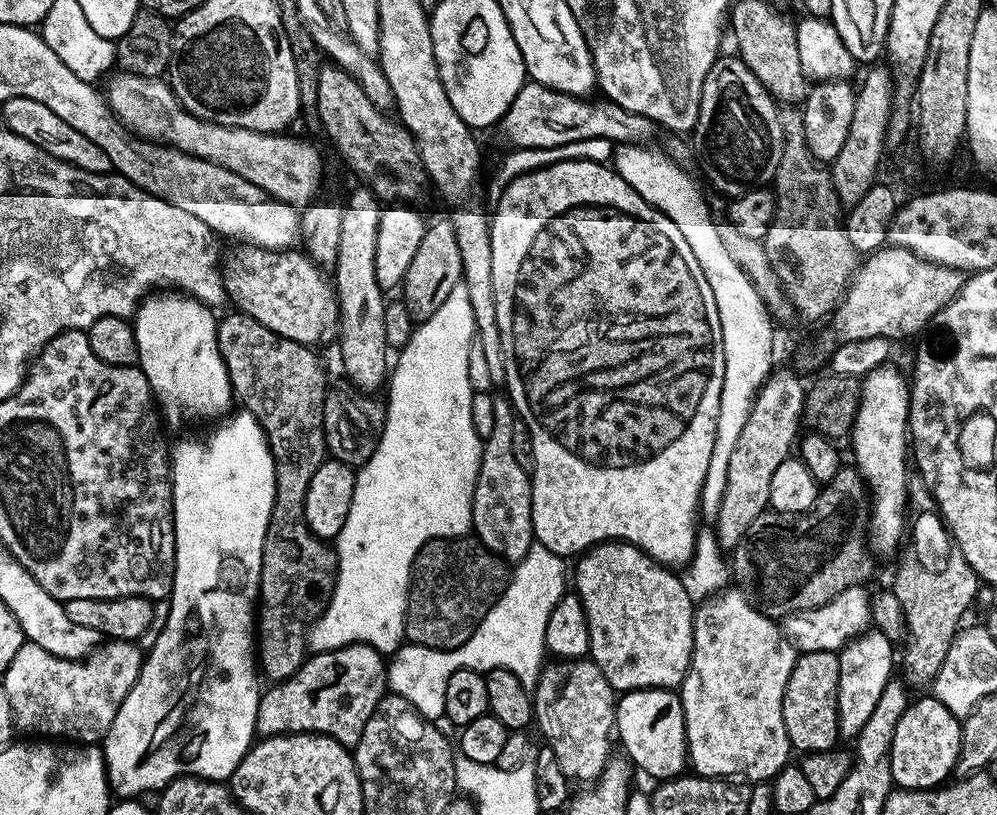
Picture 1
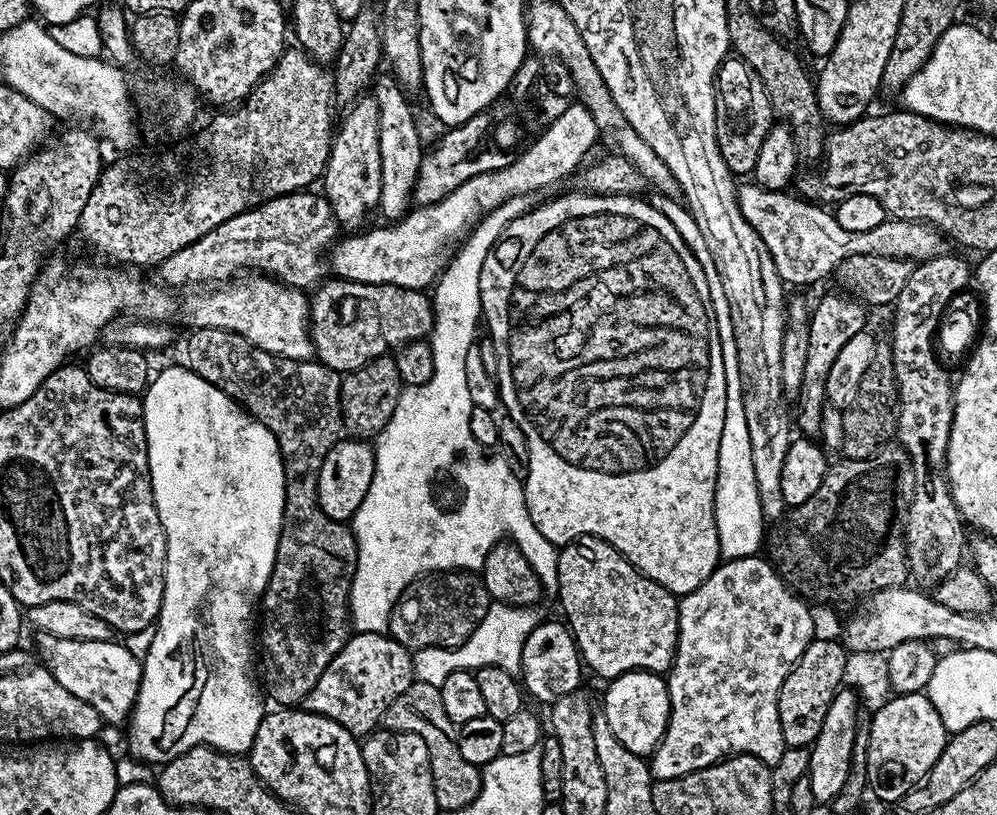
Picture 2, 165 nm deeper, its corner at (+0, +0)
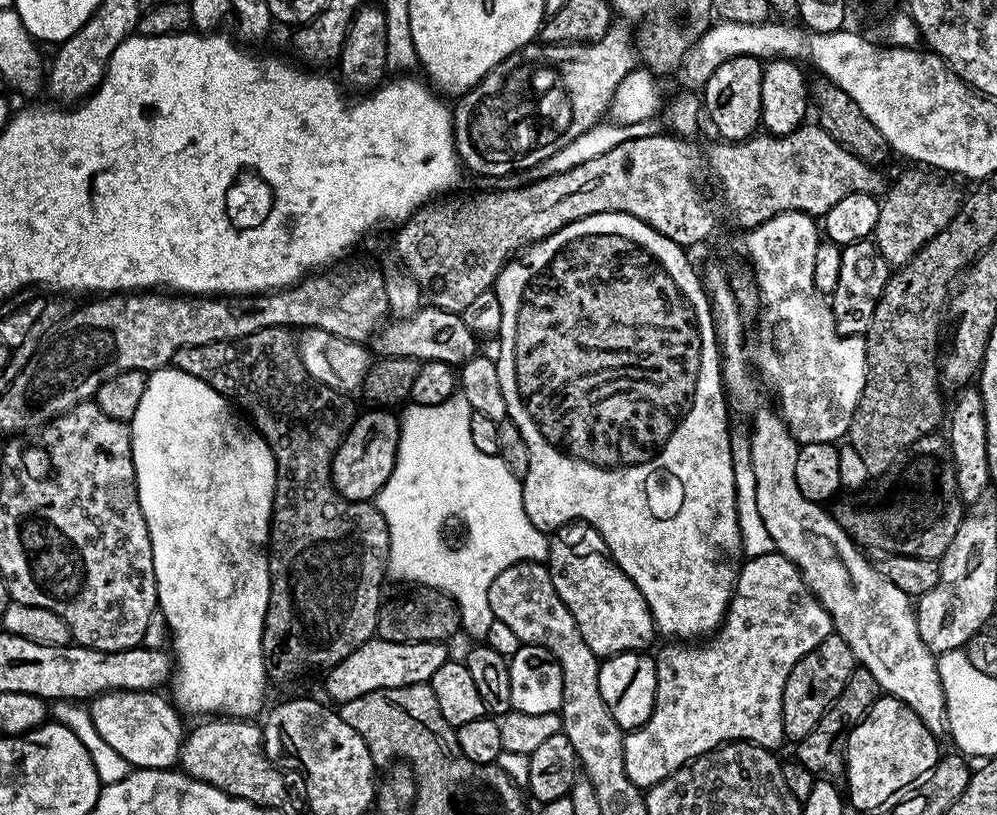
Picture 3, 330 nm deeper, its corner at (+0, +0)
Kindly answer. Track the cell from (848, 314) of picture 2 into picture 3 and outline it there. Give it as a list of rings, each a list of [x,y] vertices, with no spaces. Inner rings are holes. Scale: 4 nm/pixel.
[[[871,239],[843,245],[842,266],[838,270],[838,286],[830,294],[830,307],[836,328],[842,336],[864,336],[874,318],[880,295],[888,285],[890,265],[882,258]]]

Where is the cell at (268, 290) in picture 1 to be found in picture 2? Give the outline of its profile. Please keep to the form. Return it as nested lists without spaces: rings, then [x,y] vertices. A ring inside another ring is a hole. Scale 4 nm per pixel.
[[[325,279],[310,296],[312,347],[315,359],[325,369],[336,374],[353,372],[366,366],[366,362],[385,355],[389,350],[395,350],[411,340],[425,339],[431,333],[434,313],[427,291],[419,288],[399,288],[393,284],[363,284],[353,280],[331,279]]]

